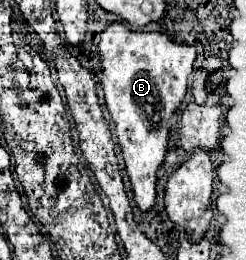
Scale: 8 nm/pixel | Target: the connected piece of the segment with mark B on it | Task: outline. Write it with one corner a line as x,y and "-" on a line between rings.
114,22
102,32
98,50
102,60
100,84
106,108
116,126
114,130
124,154
134,200
142,212
150,212
156,202
156,172
164,164
168,150
170,118
184,102
196,48
186,44
178,46
160,32
132,32
122,22

